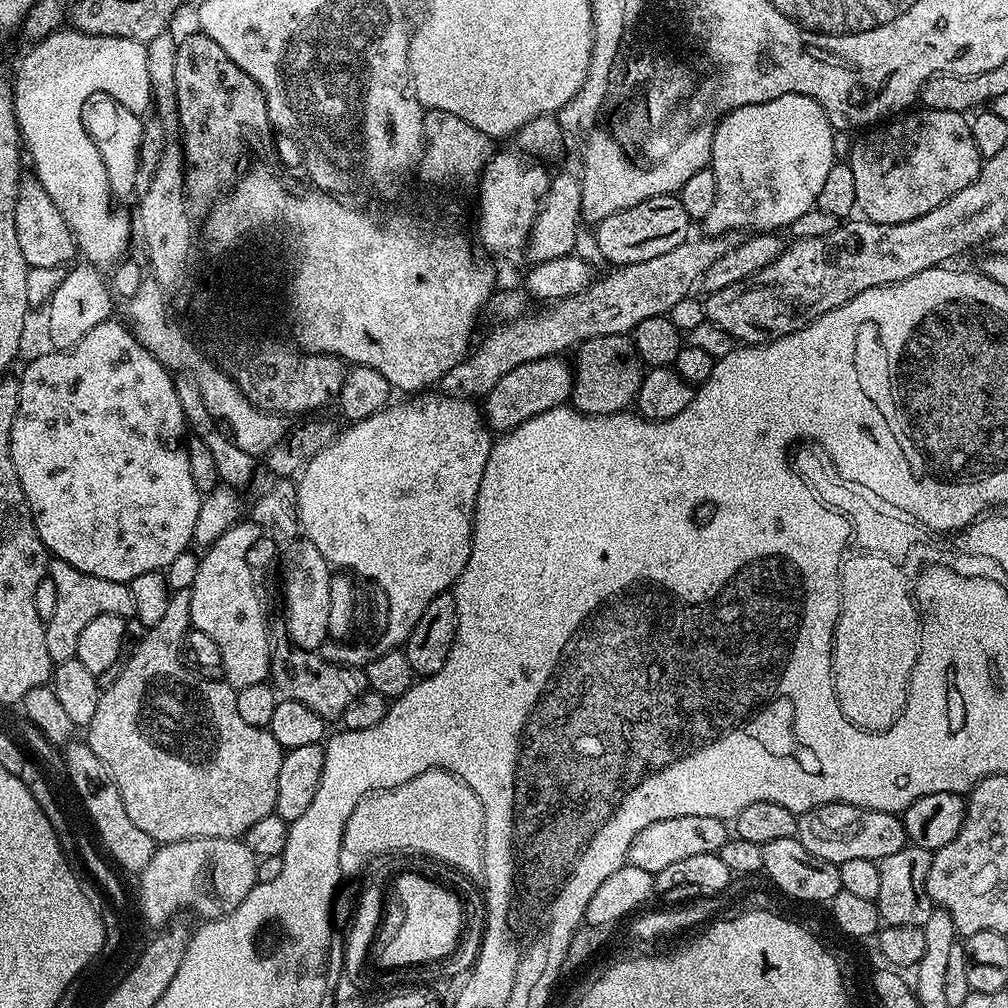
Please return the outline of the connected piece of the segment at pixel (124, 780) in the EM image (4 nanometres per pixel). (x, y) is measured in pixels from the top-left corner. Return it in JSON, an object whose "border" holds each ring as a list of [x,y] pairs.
{"border":[[[173,591],[170,606],[166,606],[166,615],[163,616],[162,622],[158,622],[143,633],[145,636],[141,638],[140,645],[133,650],[132,657],[129,660],[127,657],[123,661],[122,667],[115,673],[115,676],[117,675],[116,681],[109,688],[107,685],[101,691],[98,710],[94,710],[94,718],[86,726],[86,732],[88,732],[86,743],[90,746],[90,750],[94,750],[94,754],[98,754],[98,758],[102,758],[102,762],[106,762],[106,766],[118,786],[118,794],[122,794],[122,806],[126,806],[126,814],[130,814],[134,826],[138,826],[138,830],[142,830],[142,834],[150,834],[150,838],[156,841],[157,845],[173,844],[179,840],[197,840],[198,838],[214,838],[215,840],[240,838],[250,830],[250,826],[254,826],[254,822],[259,822],[261,818],[273,815],[276,811],[278,770],[282,766],[285,749],[280,747],[279,742],[272,737],[272,733],[267,728],[250,726],[250,722],[244,721],[238,715],[237,689],[233,688],[227,680],[223,678],[212,680],[216,678],[209,678],[204,674],[197,675],[184,663],[181,648],[183,638],[191,628],[190,591]]]}

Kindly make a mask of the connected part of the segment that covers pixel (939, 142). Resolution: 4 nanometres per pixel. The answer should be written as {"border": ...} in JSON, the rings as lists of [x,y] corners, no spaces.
{"border":[[[929,108],[916,111],[869,127],[853,139],[852,153],[846,163],[850,170],[854,170],[856,207],[863,219],[872,220],[875,224],[897,224],[922,218],[922,214],[930,214],[930,210],[942,206],[942,202],[958,194],[958,190],[966,190],[980,172],[982,158],[978,154],[978,146],[974,146],[972,125],[961,113]]]}

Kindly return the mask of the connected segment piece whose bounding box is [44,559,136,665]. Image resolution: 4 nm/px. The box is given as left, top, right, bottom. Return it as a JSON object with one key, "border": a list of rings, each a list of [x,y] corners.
{"border":[[[53,559],[48,566],[47,579],[54,582],[57,589],[57,603],[54,614],[44,625],[46,650],[50,653],[53,665],[73,659],[78,646],[78,634],[98,614],[118,614],[125,618],[135,617],[134,594],[130,594],[128,584],[110,582],[110,578],[94,578],[94,574],[82,574],[74,570],[70,562]]]}

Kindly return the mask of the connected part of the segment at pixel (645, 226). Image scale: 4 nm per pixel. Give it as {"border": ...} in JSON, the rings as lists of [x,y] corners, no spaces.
{"border":[[[673,194],[671,196],[655,196],[646,202],[638,202],[638,206],[630,206],[626,210],[618,210],[614,214],[610,214],[610,218],[595,225],[594,235],[603,259],[607,262],[609,260],[612,266],[621,266],[647,262],[650,258],[656,258],[660,254],[674,250],[676,246],[689,239],[688,225],[690,225],[690,219],[686,209],[682,206],[679,195]]]}

